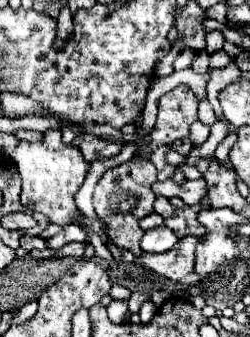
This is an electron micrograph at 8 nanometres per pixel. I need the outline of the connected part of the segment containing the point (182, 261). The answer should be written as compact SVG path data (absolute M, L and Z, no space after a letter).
M181 238L169 252L163 254L143 254L137 258L137 264L143 264L157 274L181 282L185 286L193 286L199 282L199 274L195 272L195 246L201 238Z

